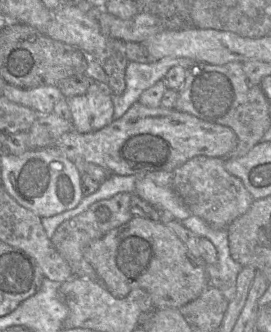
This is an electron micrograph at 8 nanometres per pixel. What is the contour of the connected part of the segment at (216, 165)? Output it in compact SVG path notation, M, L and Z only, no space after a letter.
M195 156L175 168L172 187L195 215L215 228L227 228L235 219L243 215L254 202L254 198L243 182L227 172L224 159L208 156Z

